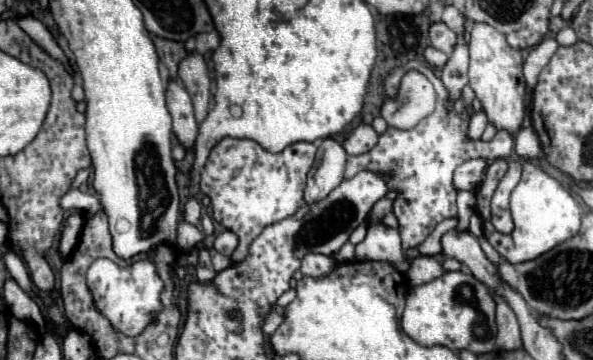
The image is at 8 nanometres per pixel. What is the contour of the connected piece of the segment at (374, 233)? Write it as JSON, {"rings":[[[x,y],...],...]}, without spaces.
{"rings":[[[393,191],[373,205],[371,213],[367,215],[367,235],[359,245],[355,245],[355,259],[359,259],[359,261],[389,261],[389,263],[395,263],[395,267],[401,273],[405,273],[409,269],[409,263],[403,257],[401,237],[399,237],[397,229],[385,227],[381,223],[381,217],[385,217],[391,211],[395,195],[397,193]]]}

